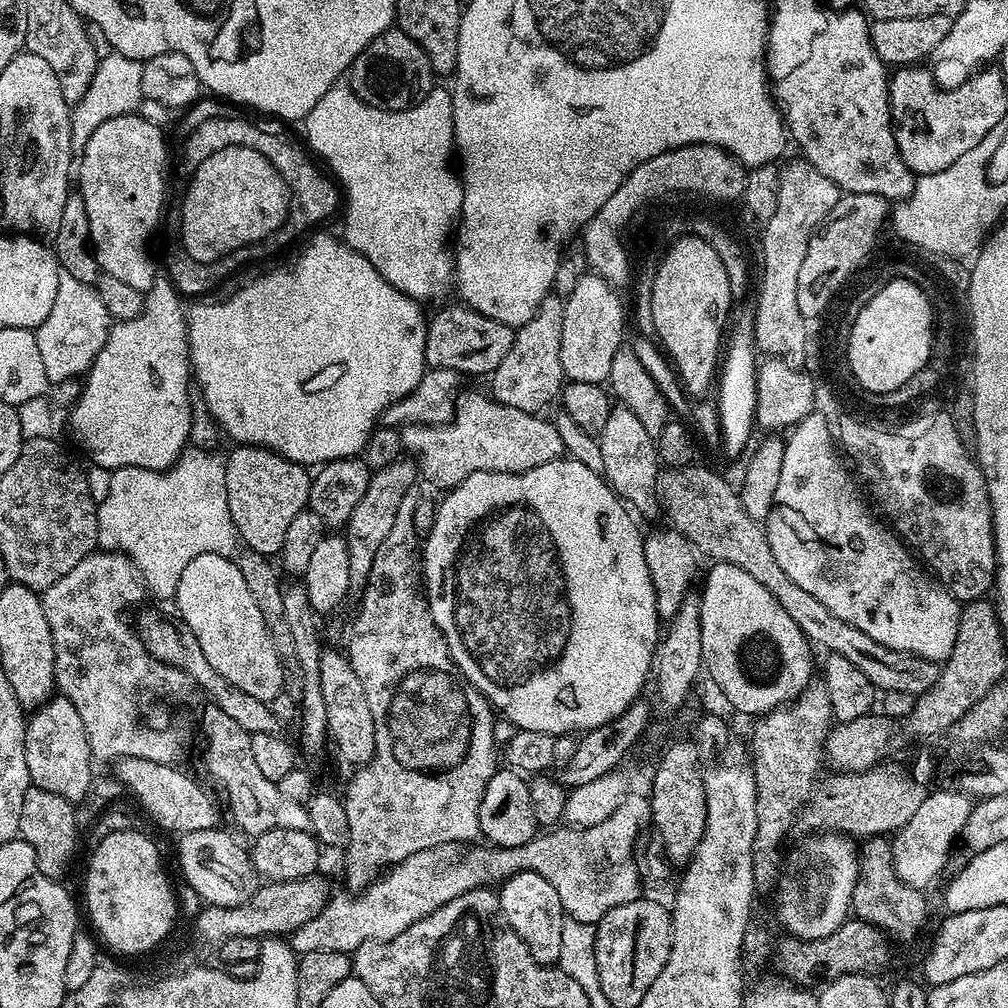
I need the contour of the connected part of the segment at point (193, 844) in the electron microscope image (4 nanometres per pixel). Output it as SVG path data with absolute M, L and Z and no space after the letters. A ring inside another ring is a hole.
M217 826L210 830L194 830L185 832L179 837L180 840L180 872L184 880L204 899L203 903L208 906L238 906L253 896L258 887L258 877L249 849L244 848L228 832L223 832L223 827Z

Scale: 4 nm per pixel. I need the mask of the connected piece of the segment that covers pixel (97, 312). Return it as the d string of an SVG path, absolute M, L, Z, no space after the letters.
M58 274L58 294L54 294L54 306L50 314L35 329L39 353L49 381L71 380L87 373L92 367L98 350L108 337L110 317L102 298L91 284L78 282L71 274Z

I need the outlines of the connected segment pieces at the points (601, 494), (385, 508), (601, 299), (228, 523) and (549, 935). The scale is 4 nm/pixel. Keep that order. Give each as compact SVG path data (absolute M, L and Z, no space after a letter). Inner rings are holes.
M571 458L546 462L546 466L525 472L470 474L466 482L451 489L445 496L448 497L439 501L436 510L434 530L430 530L422 544L422 583L428 597L428 609L444 636L455 671L469 680L492 703L493 709L498 710L499 715L510 721L517 730L538 730L559 738L583 734L590 728L618 719L634 701L641 699L643 692L640 691L647 680L649 683L656 650L662 639L662 621L656 609L654 582L650 582L650 570L646 566L644 536L636 529L632 521L633 513L626 507L625 501L616 495L603 475L594 473ZM500 640L520 640L524 656L520 652L500 652ZM523 664L532 669L520 673L519 668Z
M412 458L395 460L390 462L390 466L382 466L369 475L366 494L362 494L358 506L354 506L354 514L350 514L346 525L350 550L349 593L363 593L368 585L370 570L374 566L374 554L378 554L382 542L386 542L386 534L390 534L390 526L394 526L394 517L398 515L398 506L402 503L402 498L406 498L406 490L417 487L417 484L418 469Z
M585 274L578 279L574 290L564 300L562 314L562 370L571 382L594 382L604 384L614 363L614 354L625 343L624 340L624 304L613 285L608 284L595 274Z
M189 446L165 471L118 468L111 475L106 500L96 510L96 543L101 549L129 556L151 595L171 601L182 570L198 554L231 557L237 551L234 518L230 518L230 502L226 502L226 459L218 453Z
M519 872L499 885L500 909L506 922L526 942L526 950L534 954L539 964L552 966L562 954L562 926L565 922L564 907L554 891L554 886L537 872Z

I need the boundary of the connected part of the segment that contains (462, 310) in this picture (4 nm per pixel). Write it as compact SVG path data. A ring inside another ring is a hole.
M445 303L445 308L436 317L428 320L424 363L428 368L458 370L465 377L487 377L500 365L502 358L510 354L510 346L516 333L509 324L486 318L486 314L468 307L467 303L455 303Z

